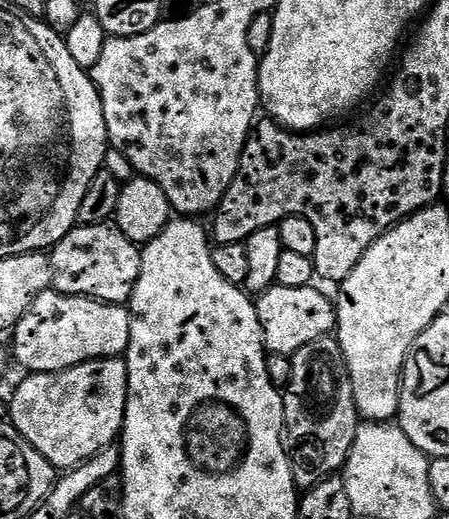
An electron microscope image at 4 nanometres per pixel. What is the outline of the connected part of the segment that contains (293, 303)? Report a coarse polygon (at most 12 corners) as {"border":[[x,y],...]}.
{"border":[[275,284],[256,301],[269,354],[336,327],[333,298]]}

